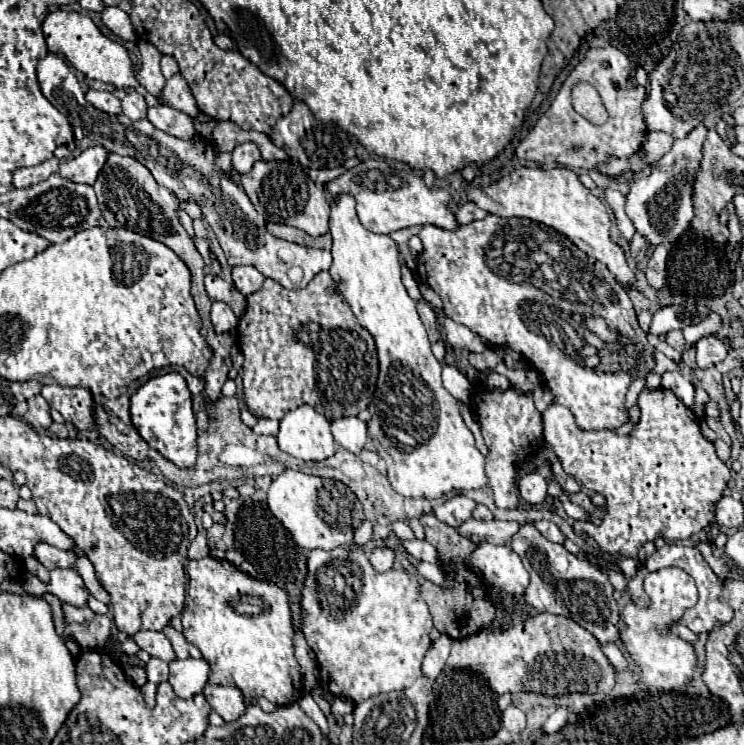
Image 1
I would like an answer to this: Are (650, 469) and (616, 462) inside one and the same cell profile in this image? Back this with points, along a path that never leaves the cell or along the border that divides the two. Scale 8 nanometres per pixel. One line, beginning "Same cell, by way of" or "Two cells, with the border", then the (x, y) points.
Same cell, by way of (631, 453), (618, 457)

